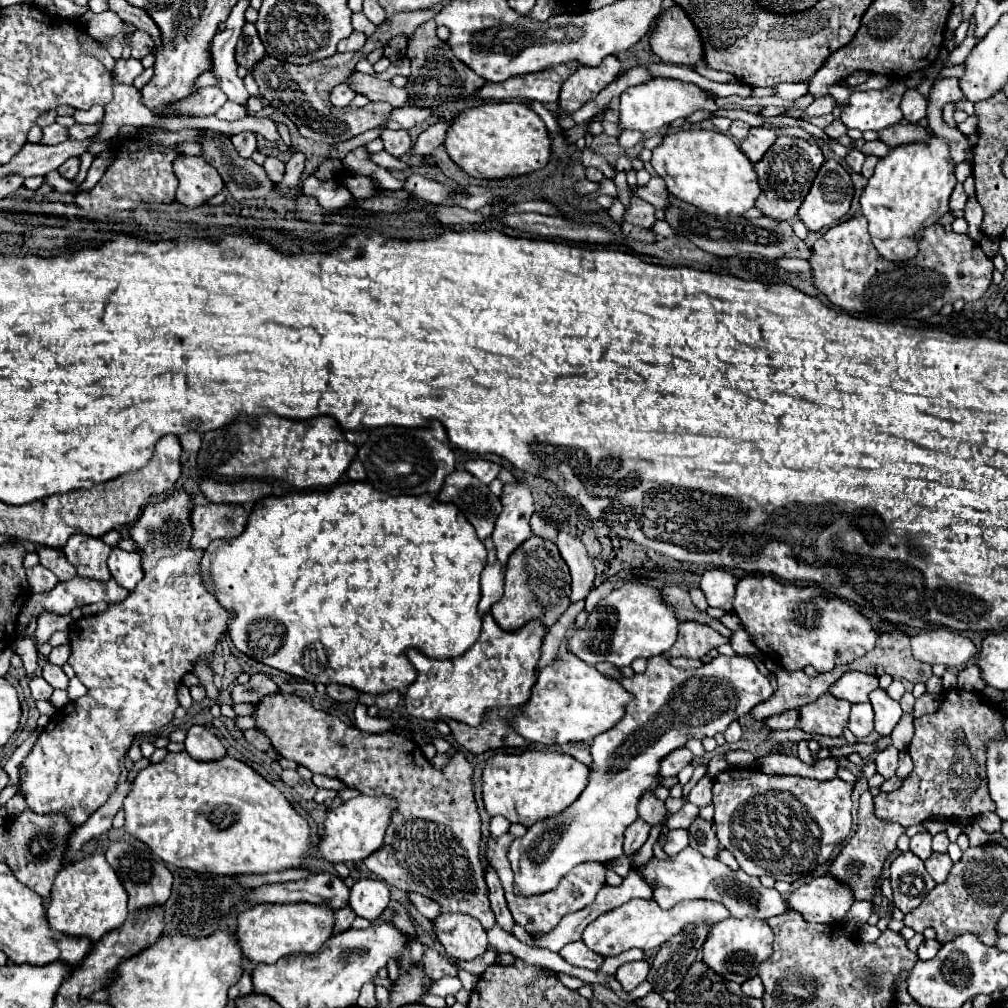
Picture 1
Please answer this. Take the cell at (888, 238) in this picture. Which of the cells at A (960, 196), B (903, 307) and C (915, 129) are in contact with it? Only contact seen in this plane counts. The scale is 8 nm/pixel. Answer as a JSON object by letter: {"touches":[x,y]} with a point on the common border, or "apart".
{"A":{"touches":[951,194]},"B":{"touches":[881,254]},"C":{"touches":[912,143]}}

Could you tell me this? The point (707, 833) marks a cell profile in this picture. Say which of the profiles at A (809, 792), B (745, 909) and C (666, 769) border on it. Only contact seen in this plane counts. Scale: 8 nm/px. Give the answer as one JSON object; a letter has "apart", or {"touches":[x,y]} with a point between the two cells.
{"A":{"touches":[716,835]},"B":{"touches":[701,853]},"C":"apart"}

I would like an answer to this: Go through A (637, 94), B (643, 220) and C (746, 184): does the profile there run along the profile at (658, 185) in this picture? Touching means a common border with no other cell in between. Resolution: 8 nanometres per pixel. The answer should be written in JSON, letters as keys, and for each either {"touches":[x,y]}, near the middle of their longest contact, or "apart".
{"A":"apart","B":{"touches":[645,200]},"C":{"touches":[664,182]}}

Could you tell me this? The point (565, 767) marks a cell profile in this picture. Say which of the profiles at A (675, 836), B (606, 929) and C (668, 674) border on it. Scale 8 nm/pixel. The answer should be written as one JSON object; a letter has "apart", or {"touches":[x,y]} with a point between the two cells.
{"A":"apart","B":"apart","C":{"touches":[568,805]}}

